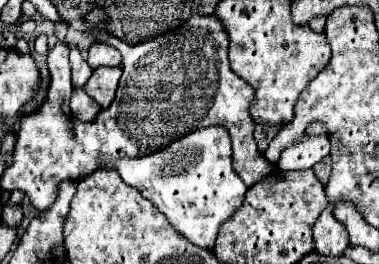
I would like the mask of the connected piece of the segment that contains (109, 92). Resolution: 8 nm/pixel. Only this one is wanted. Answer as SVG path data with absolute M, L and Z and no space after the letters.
M100 66L92 72L90 80L86 82L84 90L86 94L100 106L100 108L108 108L114 100L116 88L118 88L118 78L120 78L122 70L120 68L110 68L110 66Z

